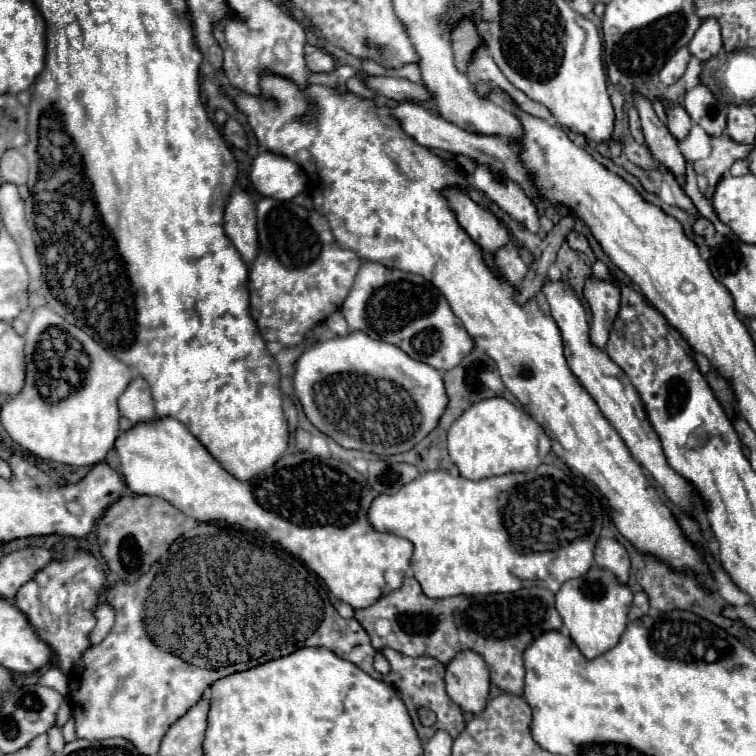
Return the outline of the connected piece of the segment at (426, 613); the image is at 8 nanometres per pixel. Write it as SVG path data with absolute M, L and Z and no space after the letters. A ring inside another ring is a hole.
M405 577L403 587L379 597L371 607L355 609L355 619L367 631L377 651L389 647L399 653L419 657L429 655L447 665L457 653L469 649L475 651L489 667L491 681L507 693L523 695L523 651L543 633L559 631L563 621L555 609L555 593L543 587L521 589L507 595L487 597L451 597L451 599L429 599L423 595L415 577ZM379 619L389 621L389 633L379 635L375 623Z

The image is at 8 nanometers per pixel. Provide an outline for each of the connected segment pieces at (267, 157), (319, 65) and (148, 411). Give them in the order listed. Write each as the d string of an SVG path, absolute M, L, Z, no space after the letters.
M263 151L255 159L251 167L251 183L261 195L279 201L293 199L307 189L301 167L291 159L271 151Z
M305 45L305 63L311 73L331 73L335 69L333 57L315 45Z
M143 377L131 381L125 393L119 397L121 415L131 423L151 423L155 419L155 405L151 399L151 387Z

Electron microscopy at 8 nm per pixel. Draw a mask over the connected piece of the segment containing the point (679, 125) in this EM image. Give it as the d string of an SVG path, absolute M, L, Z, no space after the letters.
M679 105L673 109L667 109L667 127L677 141L683 141L691 131L691 117Z

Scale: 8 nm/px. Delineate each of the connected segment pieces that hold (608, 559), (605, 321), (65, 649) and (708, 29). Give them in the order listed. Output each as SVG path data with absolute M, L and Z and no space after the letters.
M605 537L599 539L595 547L595 563L601 569L611 571L619 583L627 585L631 563L629 563L629 555L623 545L619 545L613 539L605 539Z
M593 277L586 281L583 294L587 297L593 311L591 343L599 349L605 349L611 323L619 313L619 283L609 283Z
M75 549L73 553L63 553L41 567L31 581L27 581L15 597L15 605L27 615L39 637L55 647L59 657L57 667L69 677L75 663L83 657L89 643L89 635L97 623L95 609L99 605L101 593L107 589L105 571L93 553L85 549Z
M705 19L701 23L701 27L689 43L689 51L699 61L707 61L721 51L721 29L715 19Z

